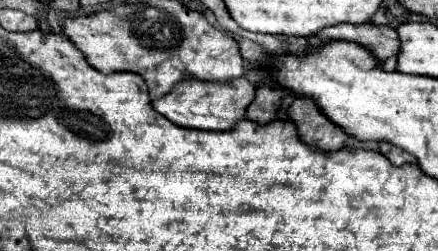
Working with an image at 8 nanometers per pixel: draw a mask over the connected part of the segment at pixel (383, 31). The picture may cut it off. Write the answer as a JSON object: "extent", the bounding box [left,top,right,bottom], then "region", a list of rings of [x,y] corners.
{"extent":[309,23,399,63],"region":[[[341,23],[335,27],[327,27],[321,33],[309,37],[309,47],[319,47],[321,43],[331,41],[331,39],[355,41],[355,43],[367,47],[381,63],[385,59],[393,57],[395,53],[399,53],[399,35],[395,33],[393,27],[387,27],[387,25]]]}

